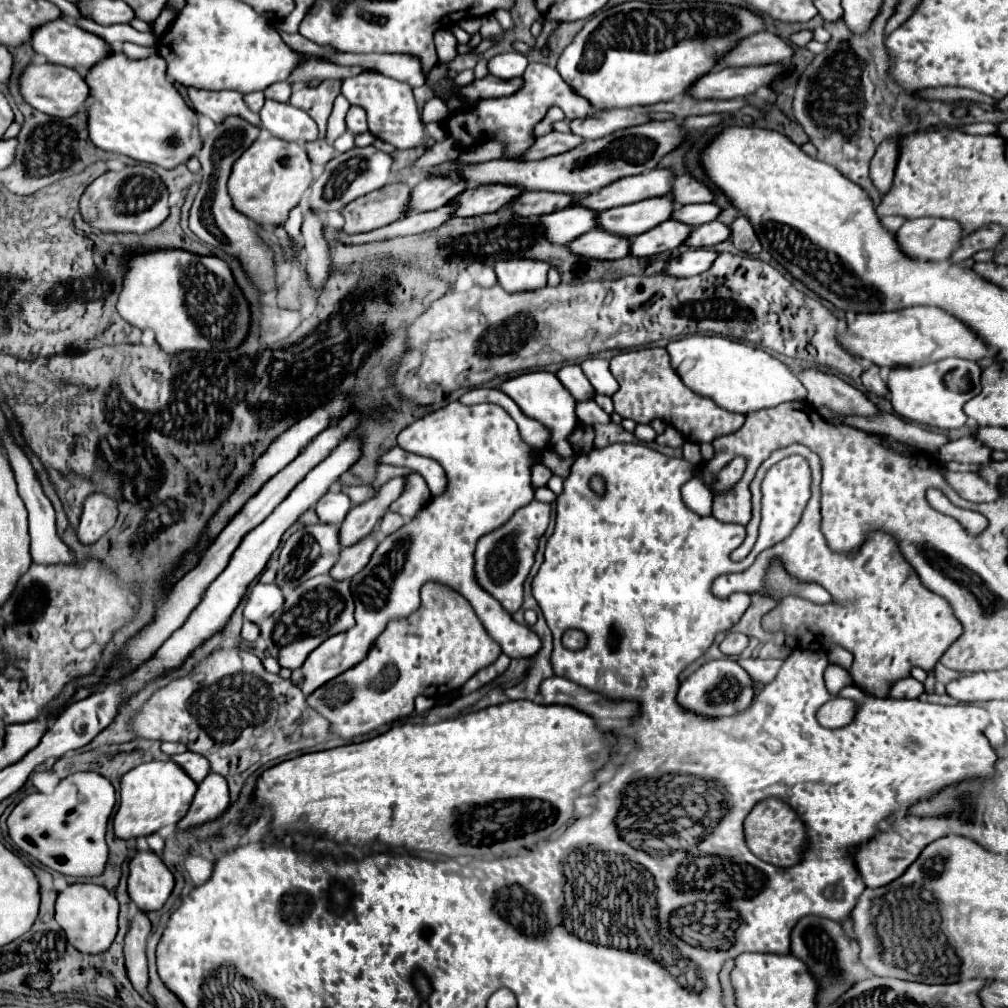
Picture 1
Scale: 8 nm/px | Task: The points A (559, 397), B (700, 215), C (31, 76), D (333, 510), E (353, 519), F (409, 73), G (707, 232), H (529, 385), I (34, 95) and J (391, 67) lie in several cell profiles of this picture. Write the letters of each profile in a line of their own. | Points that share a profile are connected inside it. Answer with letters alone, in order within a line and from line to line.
A H
B
C I
D
E
F J
G

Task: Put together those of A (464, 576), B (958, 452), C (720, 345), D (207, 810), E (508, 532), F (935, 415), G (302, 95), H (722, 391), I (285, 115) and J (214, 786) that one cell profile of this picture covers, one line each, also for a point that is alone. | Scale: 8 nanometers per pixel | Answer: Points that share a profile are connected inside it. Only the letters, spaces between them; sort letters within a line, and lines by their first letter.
A
B
C H
D J
E
F
G
I

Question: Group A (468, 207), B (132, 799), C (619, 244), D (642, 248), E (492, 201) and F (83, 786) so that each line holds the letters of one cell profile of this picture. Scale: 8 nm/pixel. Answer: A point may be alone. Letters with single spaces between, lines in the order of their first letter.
A E
B
C
D
F

